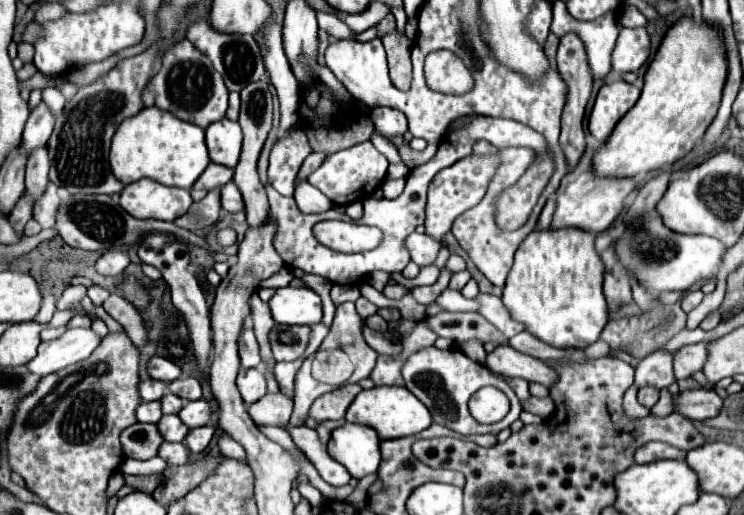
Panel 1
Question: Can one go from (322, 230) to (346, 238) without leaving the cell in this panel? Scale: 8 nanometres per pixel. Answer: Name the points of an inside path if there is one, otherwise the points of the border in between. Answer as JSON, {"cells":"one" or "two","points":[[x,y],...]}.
{"cells":"one","points":[[348,234]]}

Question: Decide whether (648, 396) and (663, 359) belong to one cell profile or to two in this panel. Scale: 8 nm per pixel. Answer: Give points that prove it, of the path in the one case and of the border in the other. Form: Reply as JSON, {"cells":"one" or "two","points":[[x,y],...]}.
{"cells":"two","points":[[638,389],[644,388],[645,386],[654,386],[655,388],[660,389]]}

